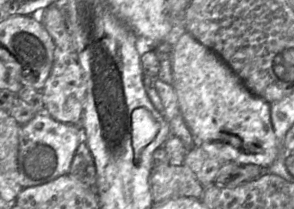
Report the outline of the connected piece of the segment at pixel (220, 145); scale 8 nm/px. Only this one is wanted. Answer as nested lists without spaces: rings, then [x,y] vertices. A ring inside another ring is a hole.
[[[184,29],[173,46],[172,72],[182,117],[198,144],[219,160],[270,167],[278,156],[270,103],[251,93],[220,56]]]

